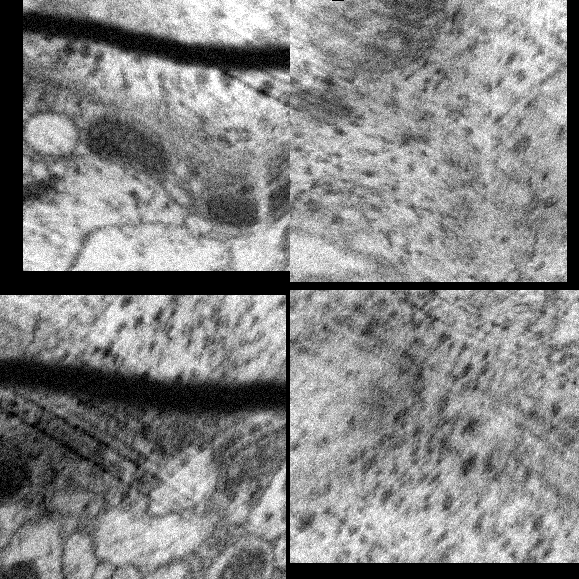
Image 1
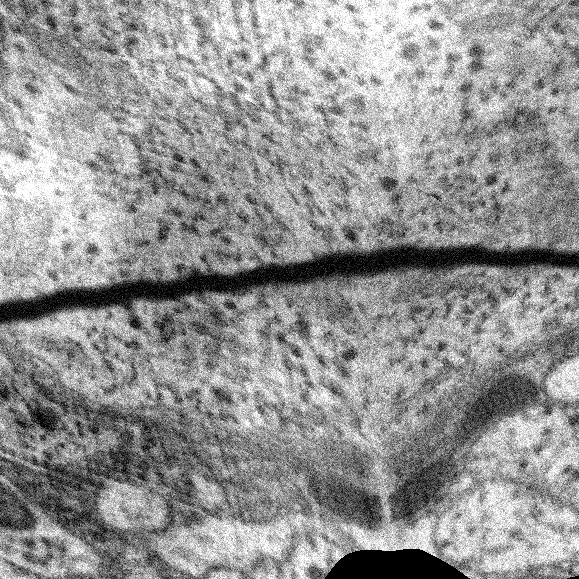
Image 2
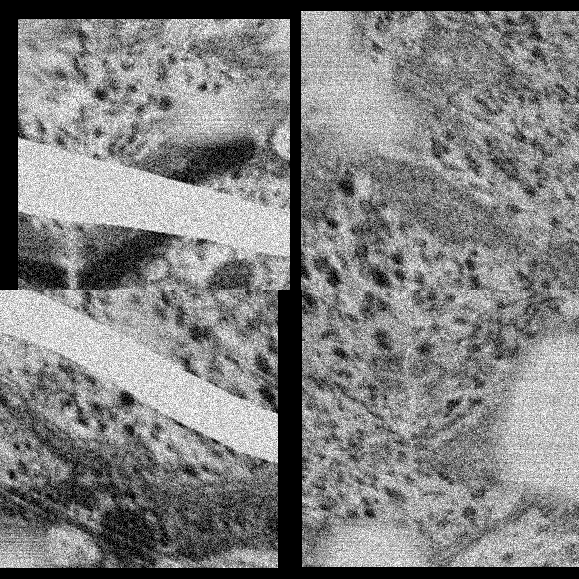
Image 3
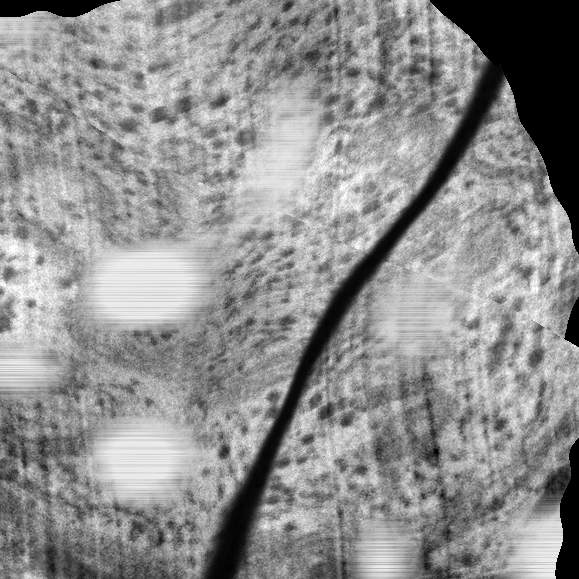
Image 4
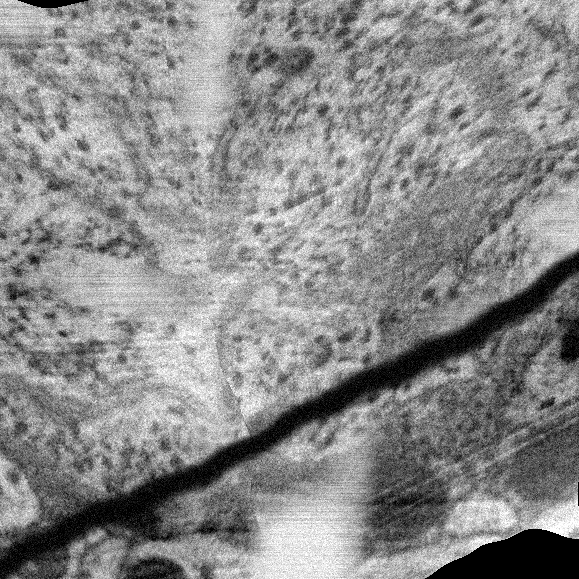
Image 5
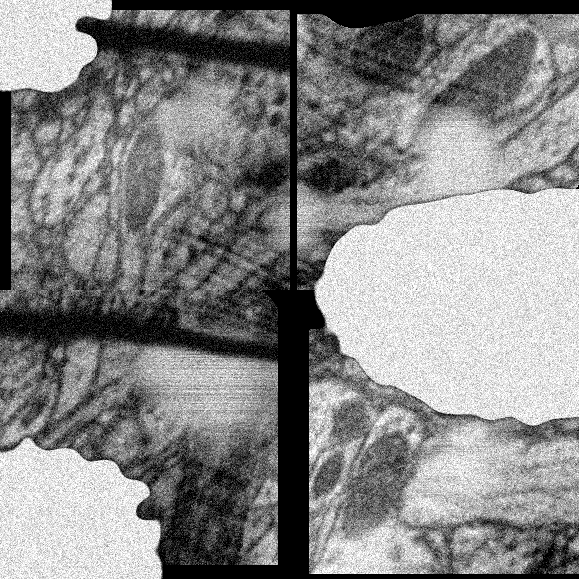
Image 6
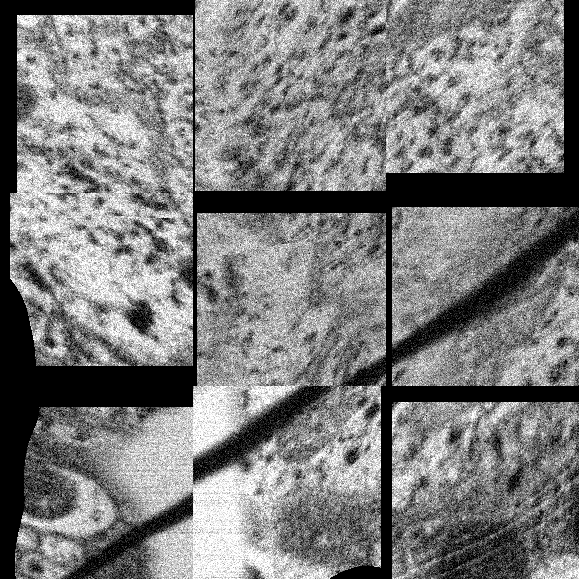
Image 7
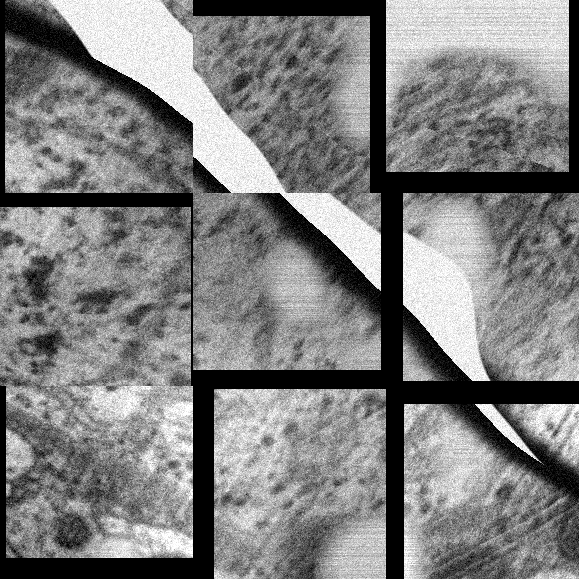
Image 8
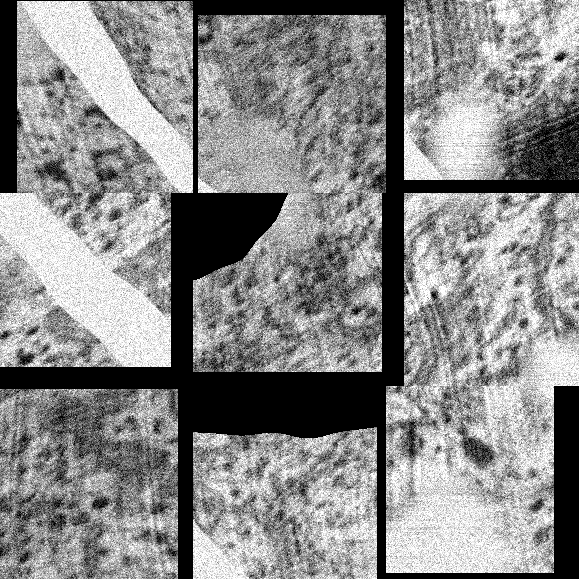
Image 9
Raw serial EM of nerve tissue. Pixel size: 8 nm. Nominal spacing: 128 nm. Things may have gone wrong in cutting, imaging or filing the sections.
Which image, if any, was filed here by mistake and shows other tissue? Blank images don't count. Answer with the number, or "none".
6

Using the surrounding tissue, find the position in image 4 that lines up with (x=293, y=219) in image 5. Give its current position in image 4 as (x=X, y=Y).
(x=276, y=291)

